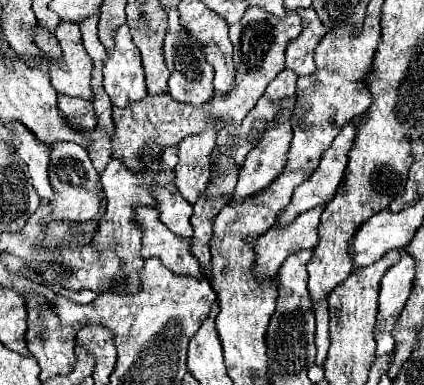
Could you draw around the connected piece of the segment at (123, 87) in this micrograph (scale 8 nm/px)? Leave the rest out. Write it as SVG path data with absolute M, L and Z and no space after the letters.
M123 23L115 35L115 47L107 55L103 75L105 75L103 81L105 91L111 103L121 109L141 101L147 95L143 83L141 53L131 41L127 23Z

